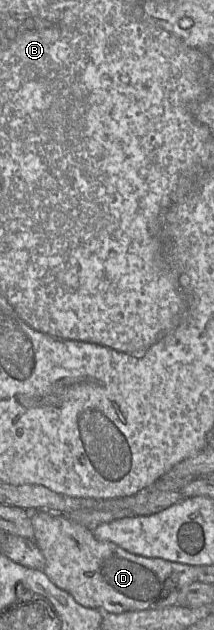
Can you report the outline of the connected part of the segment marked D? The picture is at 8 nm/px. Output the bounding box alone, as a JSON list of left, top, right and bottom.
[30,510,198,614]

